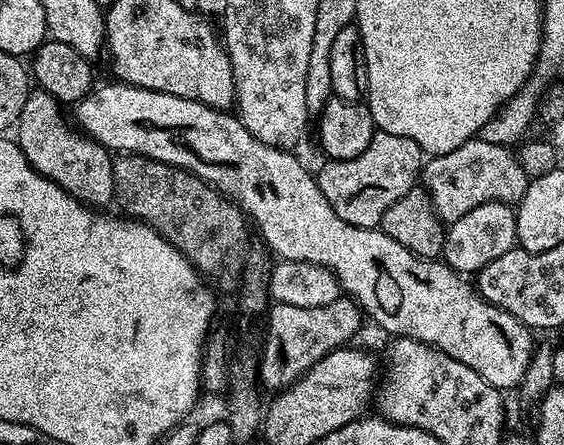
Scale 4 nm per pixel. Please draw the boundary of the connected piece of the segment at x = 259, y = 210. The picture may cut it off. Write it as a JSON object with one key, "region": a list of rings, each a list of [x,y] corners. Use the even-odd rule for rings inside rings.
{"region":[[[110,80],[107,86],[102,86],[102,84],[95,85],[90,93],[86,94],[76,103],[73,110],[75,118],[73,118],[73,121],[76,123],[77,129],[81,130],[93,142],[99,142],[106,150],[117,152],[118,154],[139,154],[145,158],[151,158],[157,162],[175,166],[176,169],[186,170],[189,174],[194,174],[195,177],[199,178],[201,182],[206,182],[207,185],[213,186],[218,193],[230,199],[242,211],[243,215],[252,223],[253,229],[254,226],[258,229],[259,236],[266,241],[266,246],[275,254],[273,256],[275,259],[283,262],[307,262],[308,264],[316,264],[317,266],[328,268],[336,276],[341,293],[345,297],[354,299],[355,304],[362,309],[363,315],[369,321],[371,318],[380,329],[387,330],[390,336],[411,338],[412,340],[420,340],[429,346],[435,346],[440,352],[452,356],[452,360],[460,360],[460,364],[468,364],[468,368],[472,368],[472,372],[480,372],[480,376],[484,376],[484,380],[488,380],[488,384],[492,384],[500,391],[513,391],[518,383],[521,382],[524,372],[528,368],[528,360],[532,356],[536,345],[535,335],[529,326],[525,326],[520,320],[516,320],[516,316],[512,316],[508,312],[488,304],[488,300],[481,298],[478,295],[477,289],[471,283],[469,286],[466,283],[469,281],[463,275],[457,274],[451,266],[446,265],[445,261],[421,258],[412,252],[408,252],[408,248],[404,248],[404,244],[396,244],[396,240],[392,240],[392,236],[388,236],[381,228],[372,230],[356,228],[355,226],[350,226],[344,220],[340,220],[340,216],[336,216],[332,204],[328,204],[324,192],[320,192],[317,177],[313,173],[309,174],[302,167],[301,160],[296,156],[297,153],[281,150],[275,146],[265,146],[263,142],[256,140],[256,136],[252,136],[252,132],[248,132],[248,128],[244,128],[244,124],[233,113],[225,110],[213,110],[208,104],[200,104],[196,100],[188,100],[184,96],[172,96],[168,92],[156,92],[148,88],[130,86],[126,82],[119,82],[117,80]]]}

